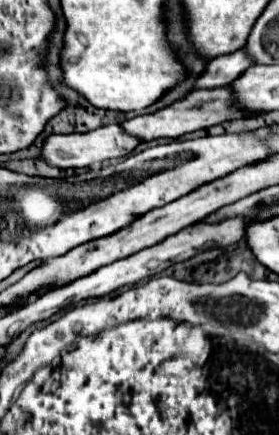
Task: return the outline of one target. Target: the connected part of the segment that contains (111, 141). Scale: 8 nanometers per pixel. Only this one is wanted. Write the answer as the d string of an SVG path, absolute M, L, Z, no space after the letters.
M116 124L116 126L102 126L102 128L96 128L86 134L68 134L68 136L52 134L46 138L42 152L44 152L44 160L58 168L96 168L106 160L124 158L124 156L132 154L140 142L144 142L144 140L128 134L122 126Z

